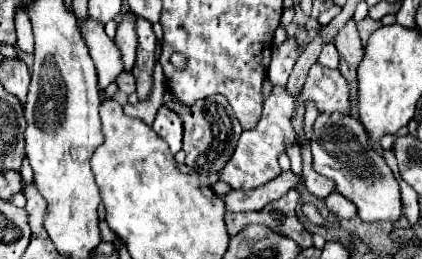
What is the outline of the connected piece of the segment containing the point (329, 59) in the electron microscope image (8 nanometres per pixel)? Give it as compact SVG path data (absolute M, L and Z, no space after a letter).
M325 43L325 45L323 45L317 63L323 65L323 67L331 67L331 69L337 67L337 63L339 63L339 55L337 55L337 49L335 49L333 43Z

